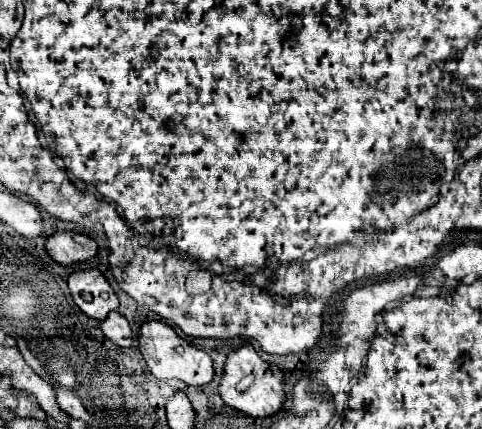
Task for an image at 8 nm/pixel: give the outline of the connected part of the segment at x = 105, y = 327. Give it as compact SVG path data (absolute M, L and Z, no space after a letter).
M111 311L107 315L107 319L101 321L99 329L105 335L105 339L113 341L119 347L131 347L131 343L133 343L133 339L131 339L133 333L131 333L129 321L123 315L119 315L117 311Z

